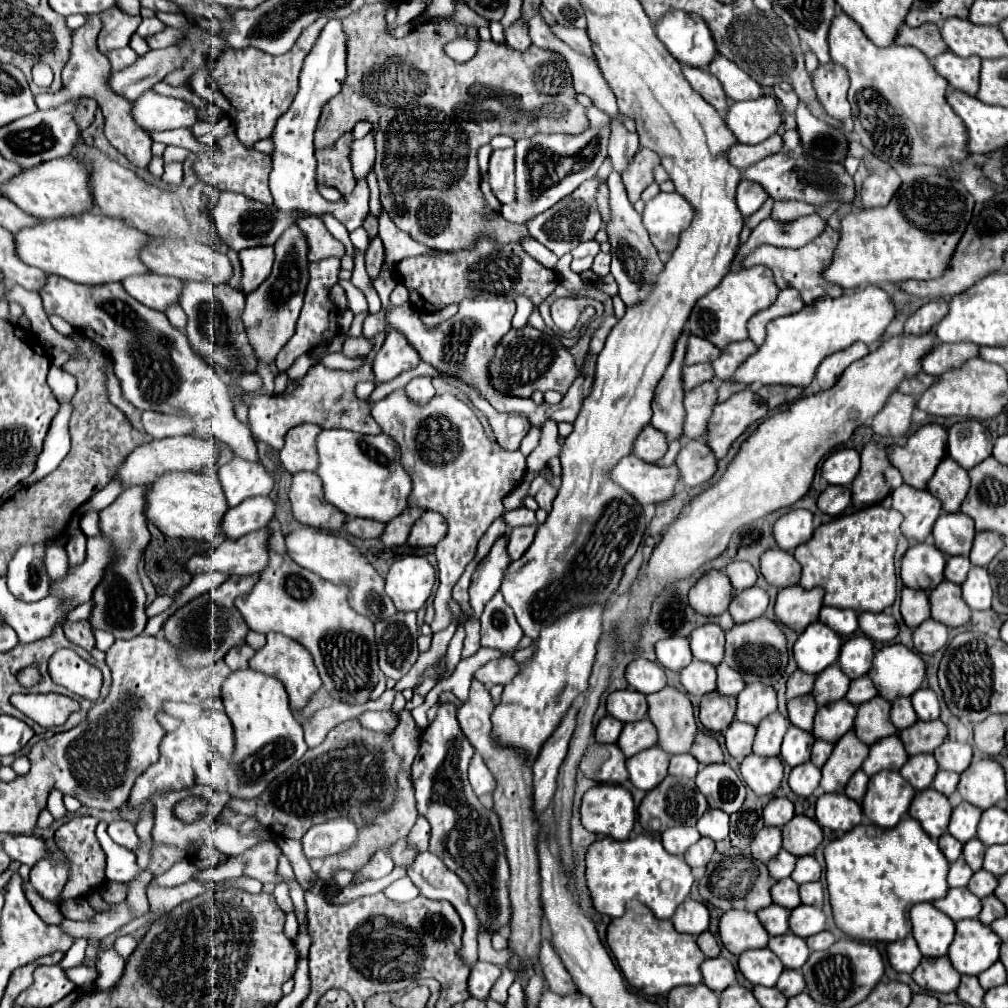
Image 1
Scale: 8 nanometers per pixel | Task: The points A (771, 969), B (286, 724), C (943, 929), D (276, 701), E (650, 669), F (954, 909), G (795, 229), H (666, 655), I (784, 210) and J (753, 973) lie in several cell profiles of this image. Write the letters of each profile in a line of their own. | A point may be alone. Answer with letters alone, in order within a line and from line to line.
A J
B D
C
E
F
G
H
I

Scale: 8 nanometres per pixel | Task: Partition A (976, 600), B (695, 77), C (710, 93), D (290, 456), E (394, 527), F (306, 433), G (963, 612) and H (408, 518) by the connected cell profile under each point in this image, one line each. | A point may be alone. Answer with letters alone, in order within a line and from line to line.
A
B C
D F
E H
G

